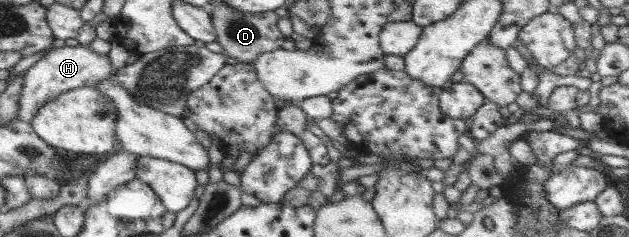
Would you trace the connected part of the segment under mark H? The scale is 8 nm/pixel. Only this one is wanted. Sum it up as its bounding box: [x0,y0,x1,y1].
[17,46,115,123]

